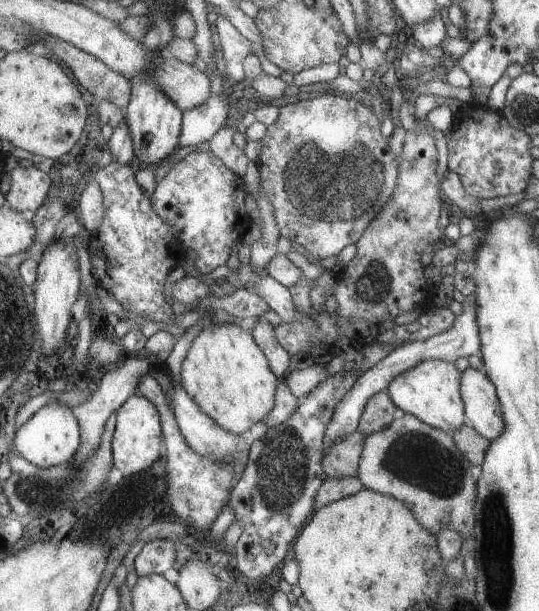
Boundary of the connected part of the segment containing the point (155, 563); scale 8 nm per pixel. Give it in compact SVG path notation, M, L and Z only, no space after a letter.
M152 540L147 543L135 558L135 570L139 578L152 574L162 575L173 568L176 550L165 540Z

